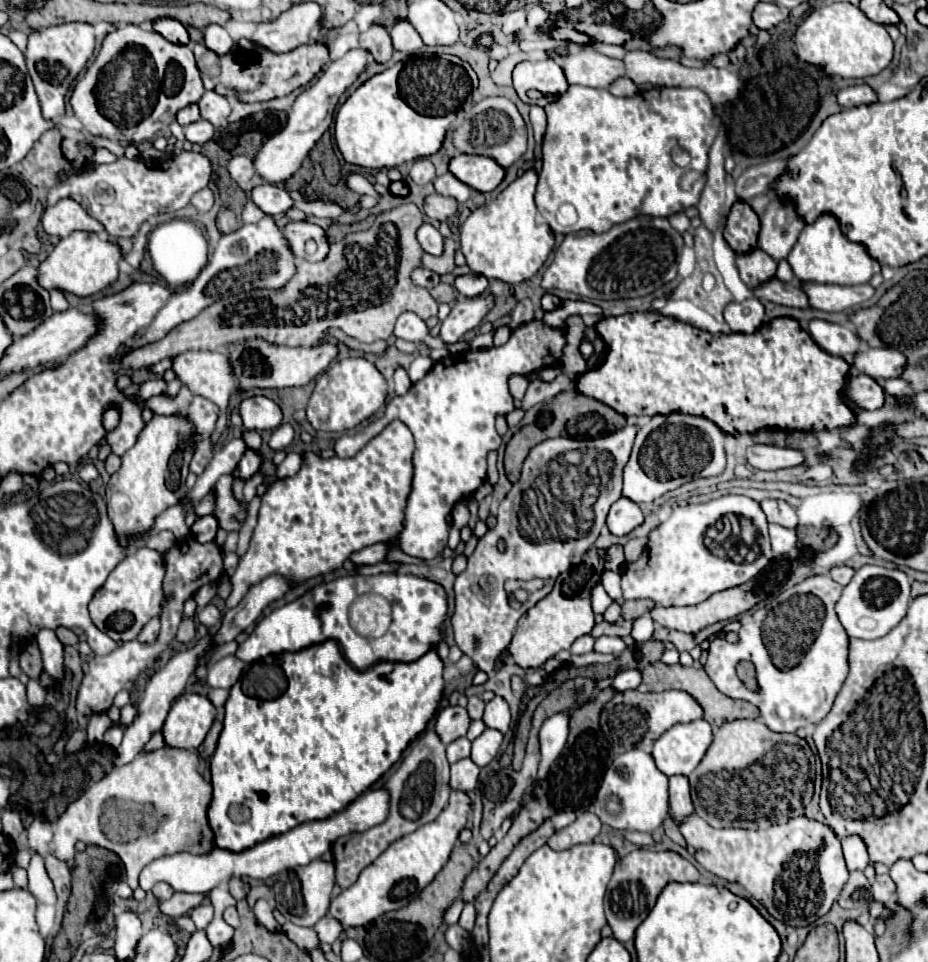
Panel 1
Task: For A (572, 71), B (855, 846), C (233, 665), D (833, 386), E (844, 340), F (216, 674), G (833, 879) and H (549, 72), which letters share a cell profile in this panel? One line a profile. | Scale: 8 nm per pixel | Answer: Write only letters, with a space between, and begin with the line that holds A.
A
B
C F
D
E
G
H

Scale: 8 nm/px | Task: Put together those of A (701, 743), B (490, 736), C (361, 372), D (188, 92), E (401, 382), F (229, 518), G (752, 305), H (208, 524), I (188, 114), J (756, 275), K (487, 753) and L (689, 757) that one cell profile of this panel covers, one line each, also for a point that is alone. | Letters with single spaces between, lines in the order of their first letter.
A L
B K
C
D
E
F
G
H
I
J

